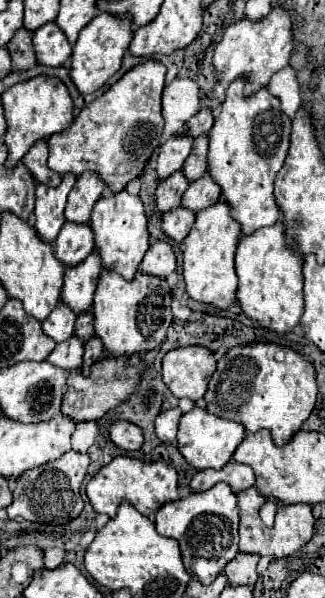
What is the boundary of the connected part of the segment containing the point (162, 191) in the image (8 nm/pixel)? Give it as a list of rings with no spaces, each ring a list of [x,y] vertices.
[[[178,170],[178,172],[170,174],[168,178],[164,178],[158,184],[158,188],[156,188],[156,204],[158,204],[158,210],[160,212],[166,212],[166,210],[178,208],[186,186],[188,186],[188,178],[184,176],[182,170]]]

